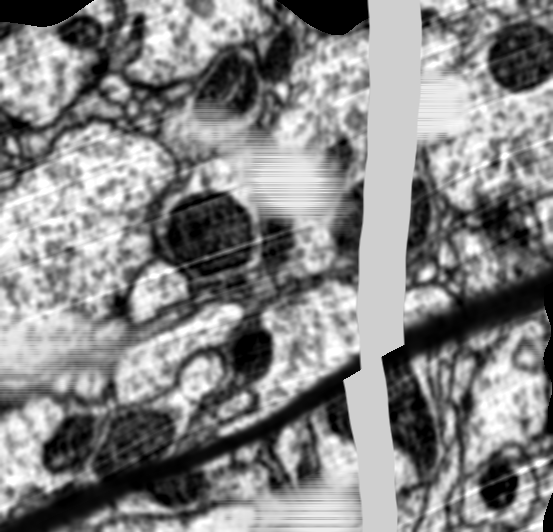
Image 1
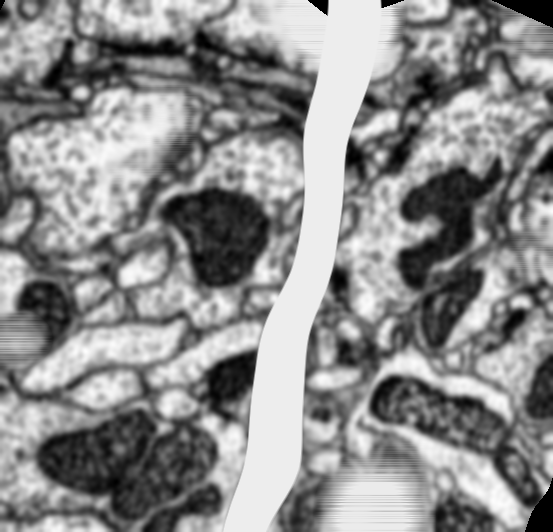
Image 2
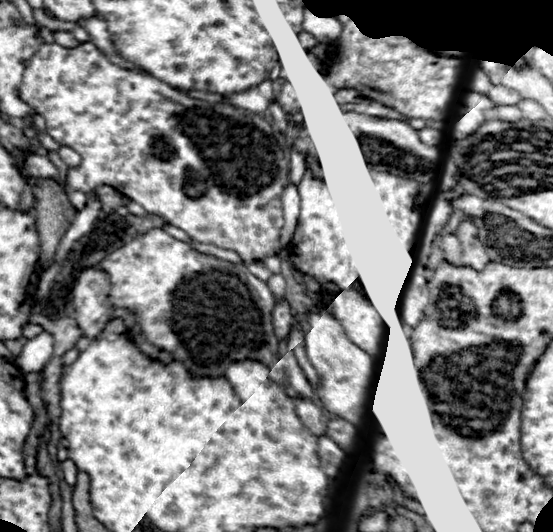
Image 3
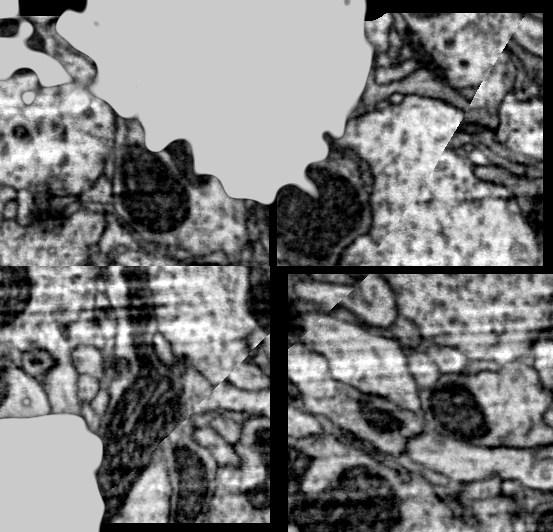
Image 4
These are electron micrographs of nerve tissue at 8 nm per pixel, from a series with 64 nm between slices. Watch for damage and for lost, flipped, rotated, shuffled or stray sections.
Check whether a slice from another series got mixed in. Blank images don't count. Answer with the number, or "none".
none

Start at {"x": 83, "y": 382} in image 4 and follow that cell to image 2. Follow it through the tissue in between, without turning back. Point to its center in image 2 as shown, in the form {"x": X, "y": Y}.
{"x": 446, "y": 483}

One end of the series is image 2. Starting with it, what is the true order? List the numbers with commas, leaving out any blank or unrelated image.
2, 3, 4, 1

